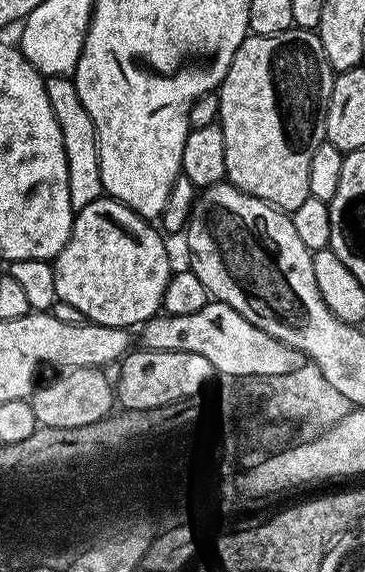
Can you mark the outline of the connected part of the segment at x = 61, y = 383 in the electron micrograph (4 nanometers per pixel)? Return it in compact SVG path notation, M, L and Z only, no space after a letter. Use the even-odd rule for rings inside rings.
M72 367L59 373L52 383L36 386L29 396L29 402L38 426L51 426L59 429L75 429L90 425L112 414L117 396L112 380L103 376L98 367Z

